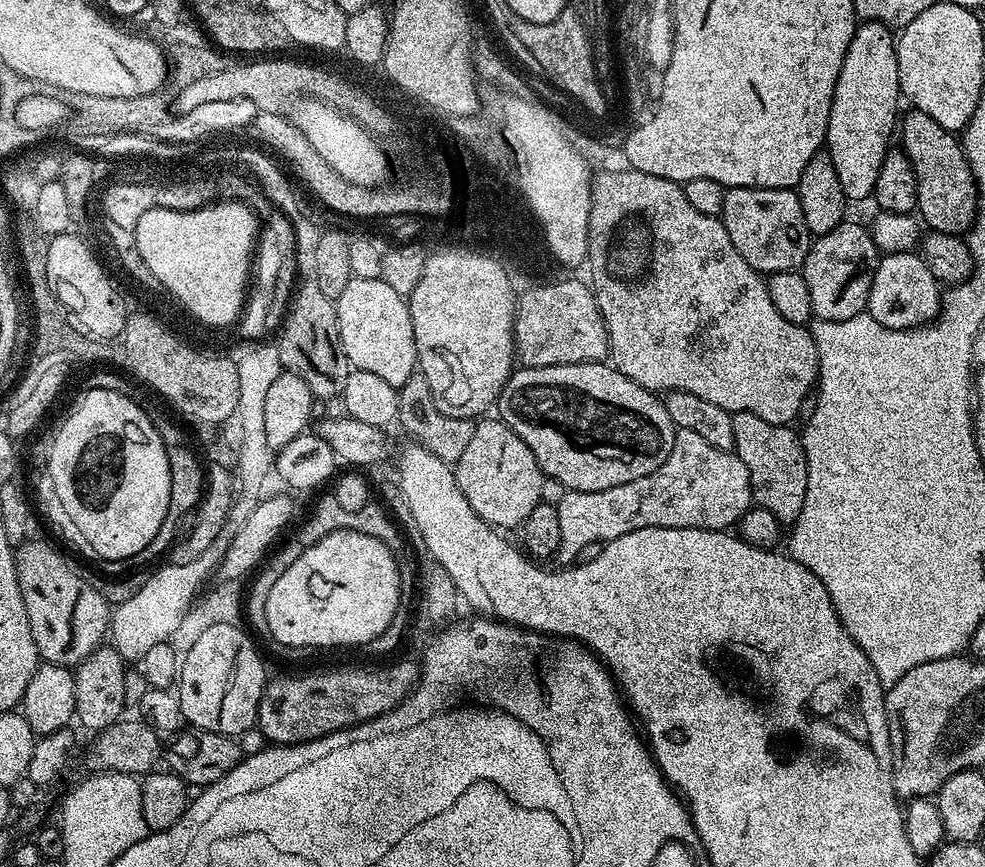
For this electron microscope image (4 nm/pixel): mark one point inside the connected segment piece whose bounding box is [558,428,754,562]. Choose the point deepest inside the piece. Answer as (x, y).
(699, 486)

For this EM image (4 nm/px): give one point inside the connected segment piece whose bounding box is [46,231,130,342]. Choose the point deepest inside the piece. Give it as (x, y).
(74, 274)

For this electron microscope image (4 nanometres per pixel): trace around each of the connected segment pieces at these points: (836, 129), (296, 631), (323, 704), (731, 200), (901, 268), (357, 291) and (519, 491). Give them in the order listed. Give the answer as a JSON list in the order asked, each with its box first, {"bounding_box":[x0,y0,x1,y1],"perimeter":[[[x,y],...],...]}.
[{"bounding_box":[826,20,902,201],"perimeter":[[[873,20],[861,23],[854,38],[846,50],[838,82],[834,86],[834,98],[830,106],[830,122],[826,137],[826,150],[834,162],[834,171],[838,173],[838,182],[842,185],[845,201],[864,200],[873,195],[878,182],[878,170],[882,170],[884,156],[890,151],[891,140],[898,128],[896,107],[902,104],[900,79],[898,78],[898,54],[896,53],[896,36],[887,24]]]},{"bounding_box":[266,529,402,648],"perimeter":[[[338,529],[336,532],[326,534],[321,540],[309,545],[302,554],[298,554],[298,558],[294,558],[294,562],[290,566],[286,566],[286,574],[282,574],[282,578],[278,578],[278,582],[274,582],[274,586],[270,586],[270,598],[266,598],[267,635],[273,636],[278,643],[285,644],[288,648],[340,648],[343,644],[371,645],[372,640],[378,638],[378,634],[382,634],[382,630],[389,628],[393,618],[401,611],[402,593],[400,571],[396,565],[397,559],[398,557],[386,545],[370,534],[364,534],[354,529]]]},{"bounding_box":[256,660,421,744],"perimeter":[[[412,660],[389,668],[340,668],[337,672],[308,672],[305,676],[269,679],[258,706],[256,722],[268,742],[301,744],[343,728],[354,728],[396,708],[416,687],[421,665]]]},{"bounding_box":[719,188,810,274],"perimeter":[[[730,188],[724,193],[724,205],[719,219],[724,221],[726,234],[734,242],[734,250],[746,258],[746,262],[756,272],[771,274],[773,272],[791,272],[804,263],[810,243],[810,233],[806,218],[802,214],[800,197],[790,188]]]},{"bounding_box":[867,252,942,330],"perimeter":[[[911,252],[883,255],[872,276],[867,311],[884,327],[904,330],[931,323],[939,314],[942,290],[923,257]]]},{"bounding_box":[335,278,417,390],"perimeter":[[[353,278],[342,290],[342,294],[335,301],[336,317],[340,327],[340,341],[342,351],[346,354],[352,368],[370,370],[370,374],[378,374],[385,382],[390,382],[397,390],[417,371],[416,343],[414,342],[414,326],[410,322],[410,310],[405,297],[398,294],[391,286],[386,286],[382,279]]]},{"bounding_box":[454,418,546,530],"perimeter":[[[499,418],[483,420],[481,419],[476,424],[474,435],[470,437],[470,443],[462,453],[462,458],[456,460],[454,465],[456,481],[466,502],[470,502],[472,509],[486,523],[497,530],[508,530],[504,528],[512,528],[515,524],[516,527],[523,525],[526,514],[530,514],[530,510],[534,510],[534,506],[541,504],[543,496],[540,495],[544,492],[546,477],[538,466],[534,454],[530,454],[530,446],[526,446],[526,442],[522,442],[522,438],[518,438],[518,434],[514,434],[514,430],[510,430],[508,424]]]}]

